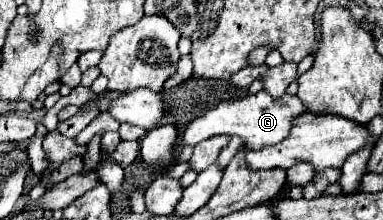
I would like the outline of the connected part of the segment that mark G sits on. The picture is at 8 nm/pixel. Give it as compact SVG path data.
M258 92L240 100L232 100L232 102L222 102L218 104L214 110L208 110L206 114L198 116L192 120L192 124L186 128L186 136L184 140L190 142L190 146L194 148L196 144L200 144L202 140L208 140L216 134L228 134L228 136L240 136L244 138L244 146L248 150L260 150L264 146L270 144L278 144L280 140L284 140L294 124L294 118L308 114L308 106L298 98L298 96L290 96L284 94L278 100L272 100L266 92Z

